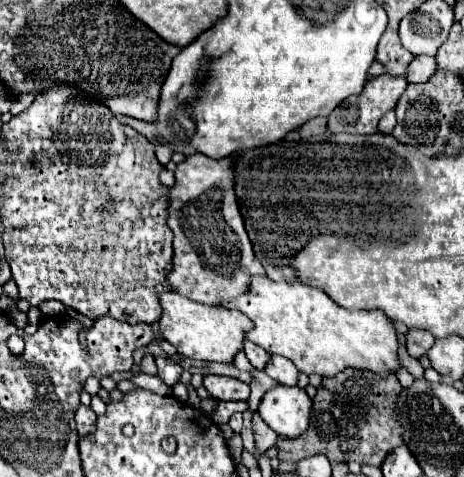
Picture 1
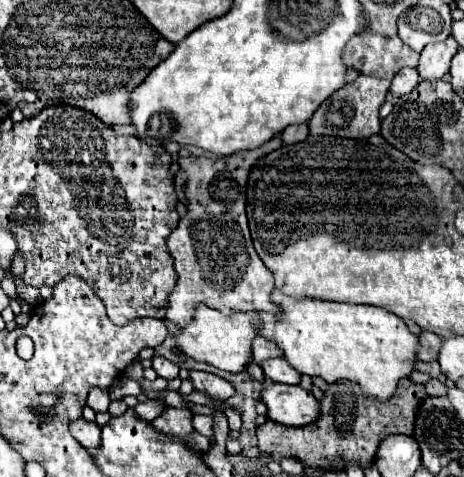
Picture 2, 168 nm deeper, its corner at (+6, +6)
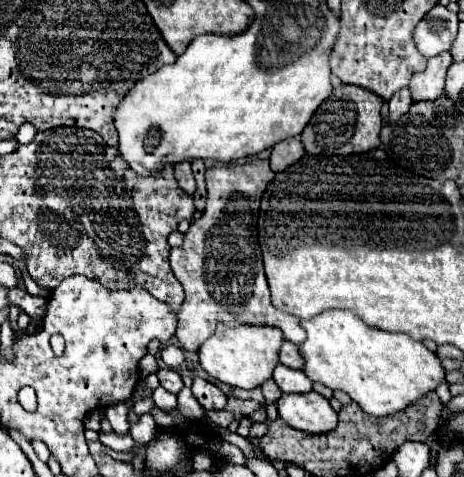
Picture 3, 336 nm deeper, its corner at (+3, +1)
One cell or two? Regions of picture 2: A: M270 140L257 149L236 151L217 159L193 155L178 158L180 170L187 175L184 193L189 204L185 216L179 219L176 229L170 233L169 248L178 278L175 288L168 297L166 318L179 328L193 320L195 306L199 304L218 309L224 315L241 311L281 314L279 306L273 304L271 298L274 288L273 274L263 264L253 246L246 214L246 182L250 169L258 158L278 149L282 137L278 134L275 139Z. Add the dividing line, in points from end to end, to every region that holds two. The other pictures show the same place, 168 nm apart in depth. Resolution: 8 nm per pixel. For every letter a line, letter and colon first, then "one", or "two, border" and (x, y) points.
A: one

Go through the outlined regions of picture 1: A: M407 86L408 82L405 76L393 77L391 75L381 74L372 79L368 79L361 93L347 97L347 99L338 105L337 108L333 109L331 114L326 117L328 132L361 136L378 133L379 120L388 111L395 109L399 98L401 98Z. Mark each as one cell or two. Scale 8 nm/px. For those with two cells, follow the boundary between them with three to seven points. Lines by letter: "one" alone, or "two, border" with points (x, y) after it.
A: one

